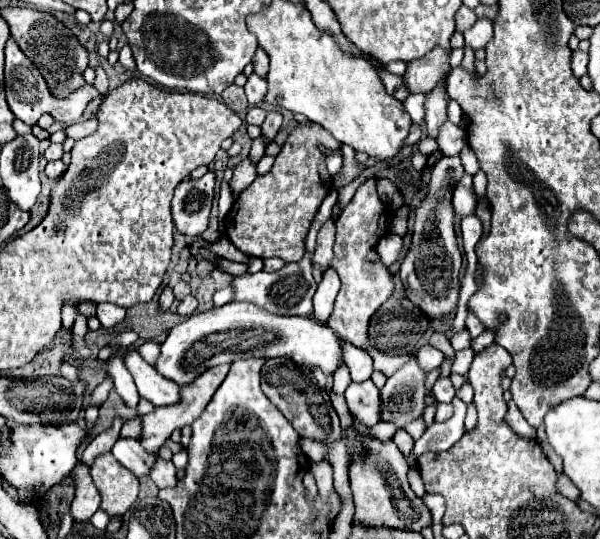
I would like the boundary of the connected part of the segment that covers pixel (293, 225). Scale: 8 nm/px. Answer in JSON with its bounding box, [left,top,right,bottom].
[227,122,337,262]

